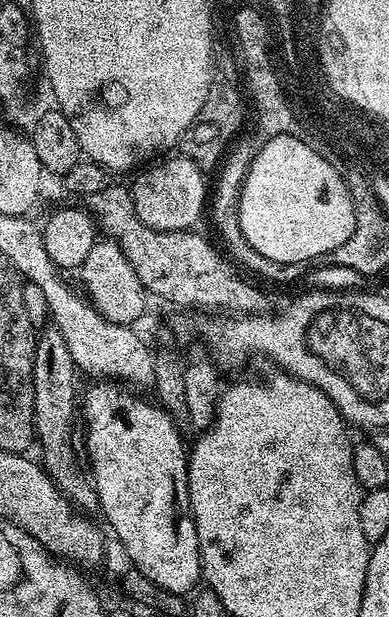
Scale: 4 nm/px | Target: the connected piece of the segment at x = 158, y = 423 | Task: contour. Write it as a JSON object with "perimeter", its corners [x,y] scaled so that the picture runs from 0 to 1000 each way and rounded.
{"perimeter":[[[239,619],[219,635],[219,726],[229,731],[229,746],[239,750],[239,768],[234,765],[234,780],[252,801],[257,817],[257,835],[270,835],[275,848],[290,854],[290,862],[301,867],[306,880],[321,887],[321,895],[332,900],[332,908],[344,922],[365,927],[375,937],[401,953],[416,959],[447,959],[460,968],[473,968],[476,959],[494,961],[499,955],[519,945],[517,906],[512,904],[512,872],[501,865],[501,846],[486,825],[486,747],[481,744],[481,720],[465,715],[468,695],[447,686],[434,669],[414,660],[411,655],[391,647],[370,648],[350,634],[314,626],[301,619]]]}

